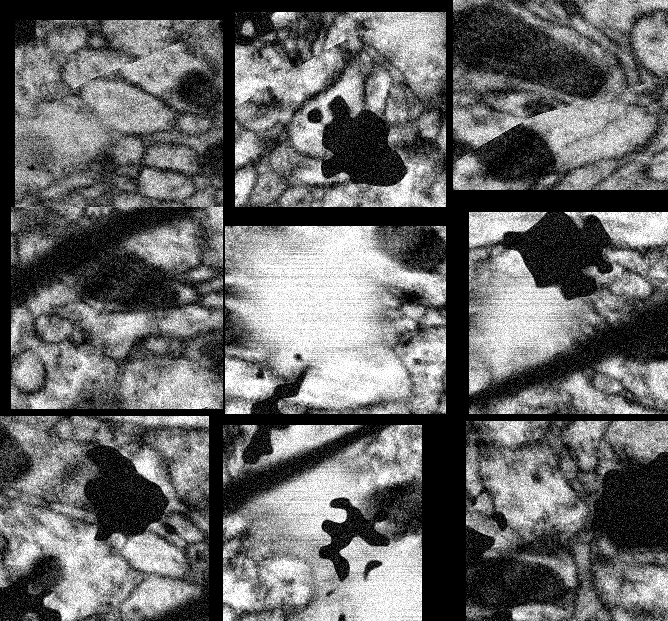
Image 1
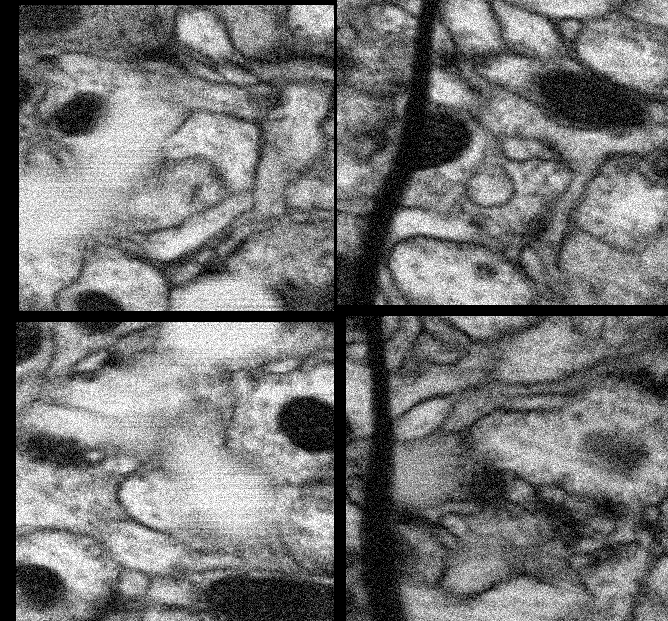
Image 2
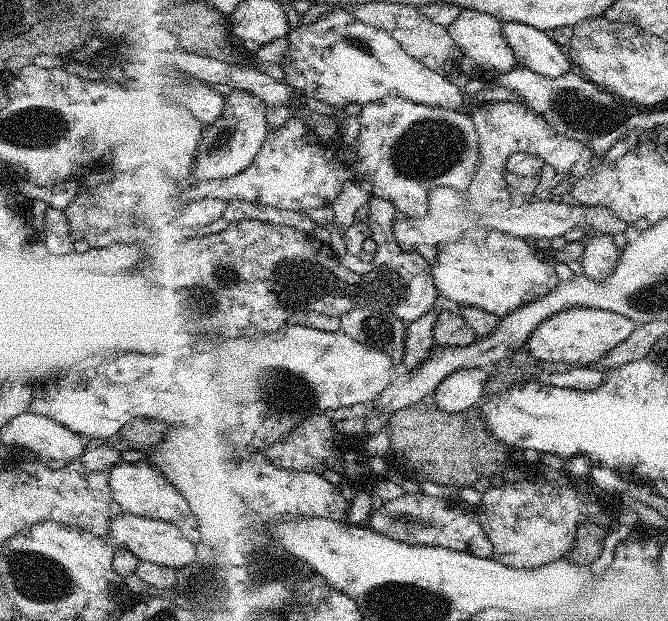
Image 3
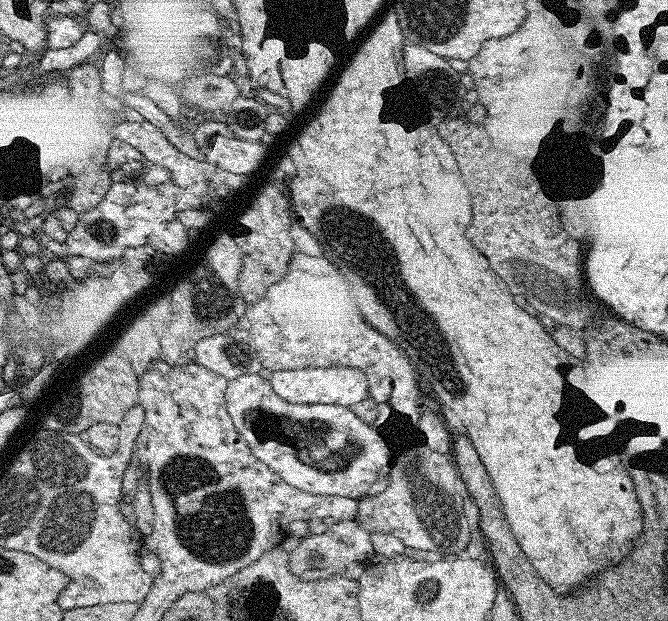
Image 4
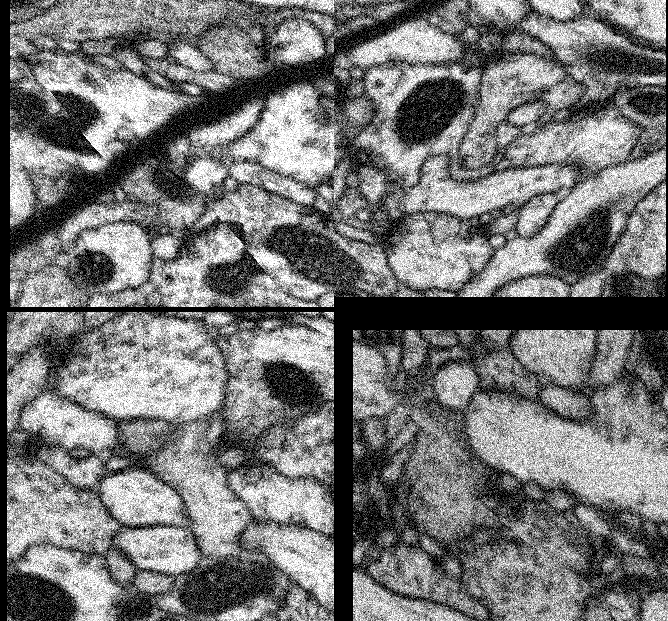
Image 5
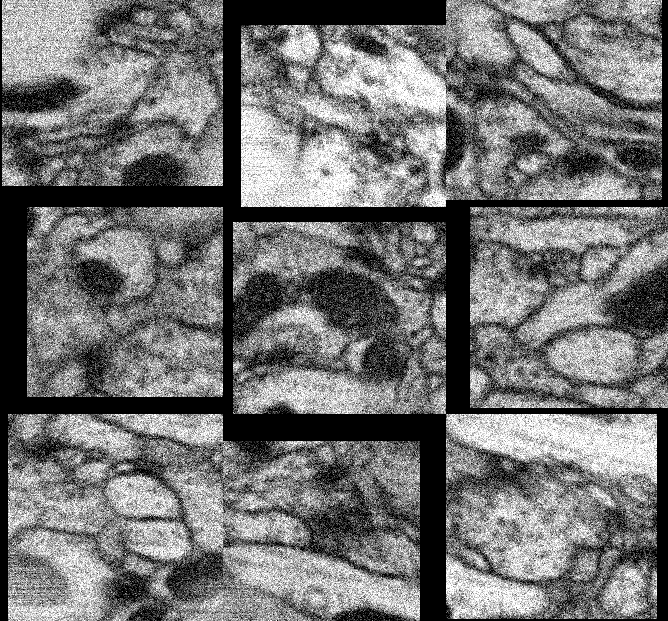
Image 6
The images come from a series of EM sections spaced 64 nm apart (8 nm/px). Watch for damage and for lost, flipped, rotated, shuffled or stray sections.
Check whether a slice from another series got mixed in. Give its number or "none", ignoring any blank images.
4

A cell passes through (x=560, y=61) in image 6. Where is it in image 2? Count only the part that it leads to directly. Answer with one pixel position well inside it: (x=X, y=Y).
(x=528, y=33)

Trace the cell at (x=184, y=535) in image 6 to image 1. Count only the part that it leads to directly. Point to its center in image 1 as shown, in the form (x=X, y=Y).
(x=118, y=103)

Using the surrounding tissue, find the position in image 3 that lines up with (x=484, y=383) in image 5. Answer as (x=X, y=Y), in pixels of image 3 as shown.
(x=494, y=380)

